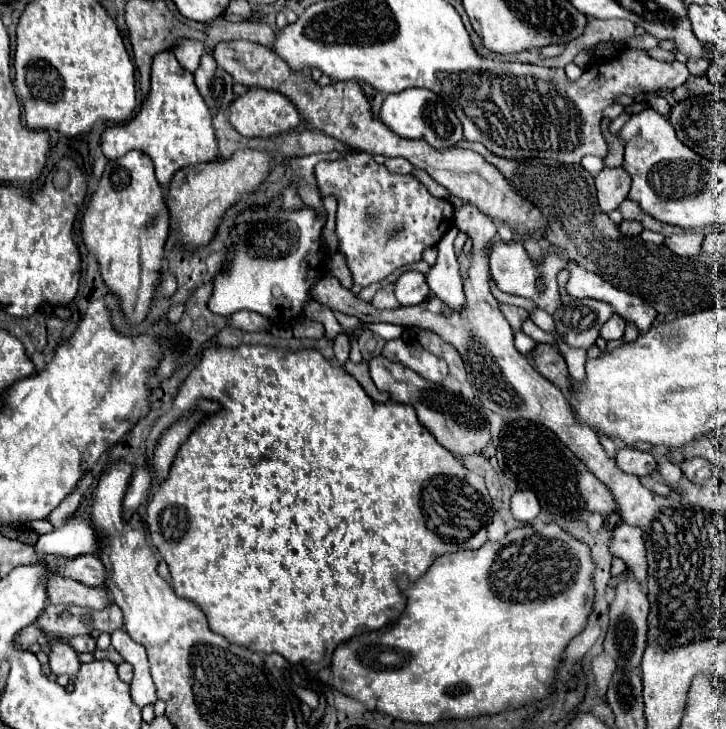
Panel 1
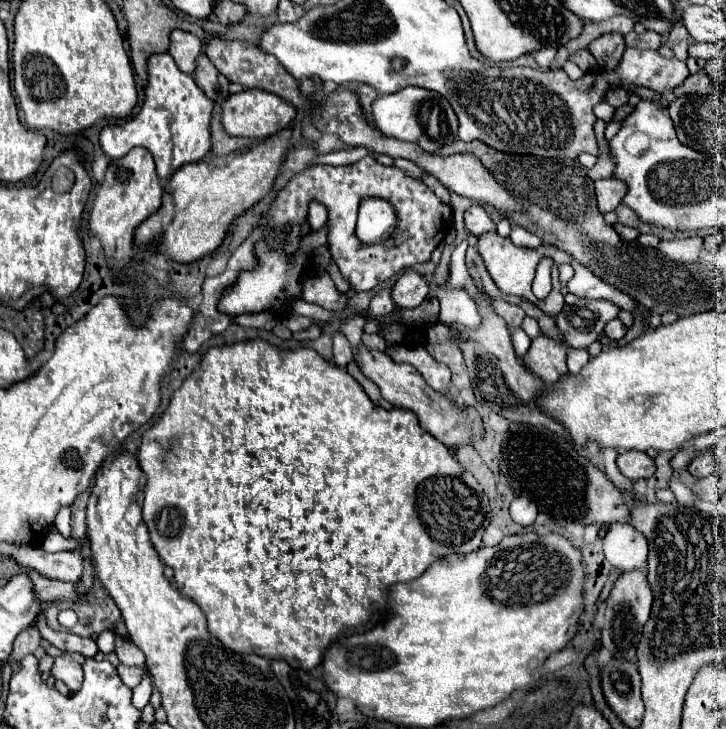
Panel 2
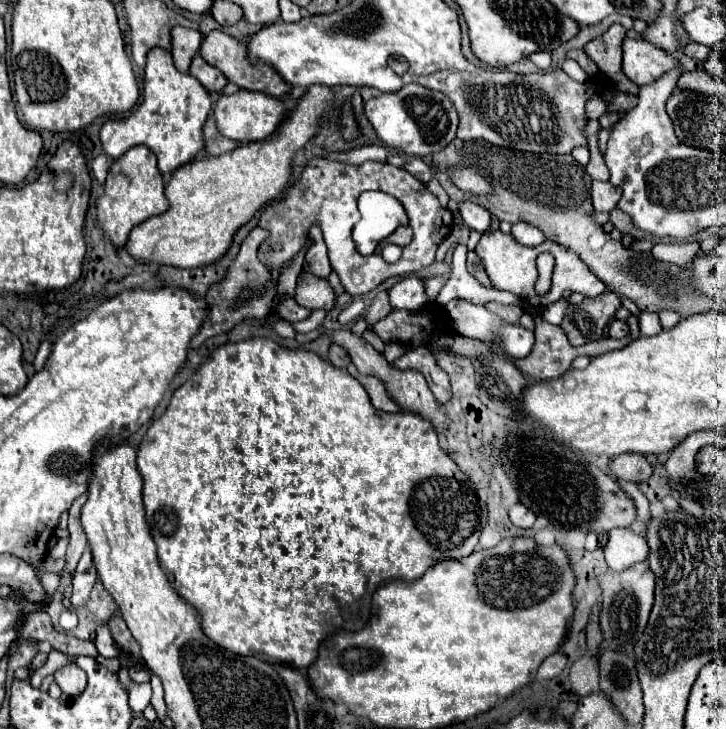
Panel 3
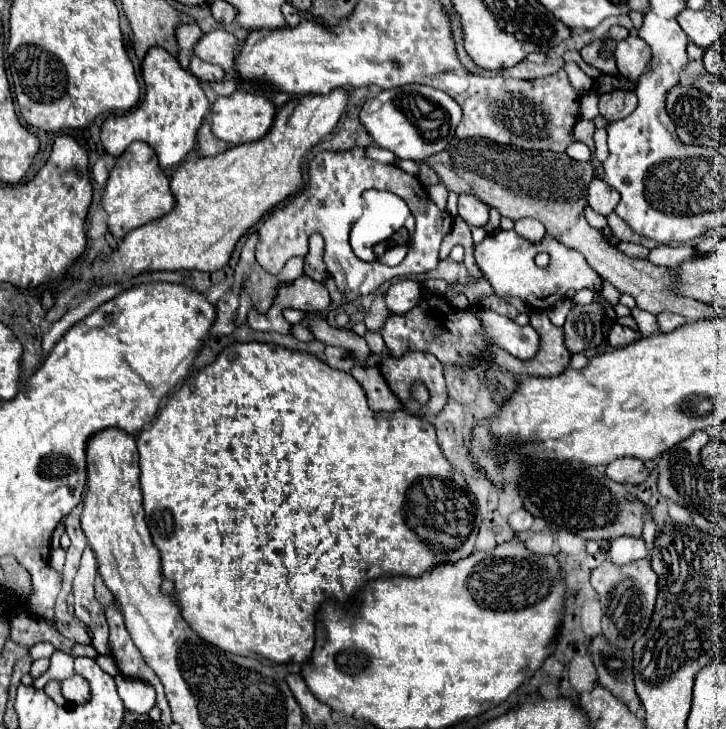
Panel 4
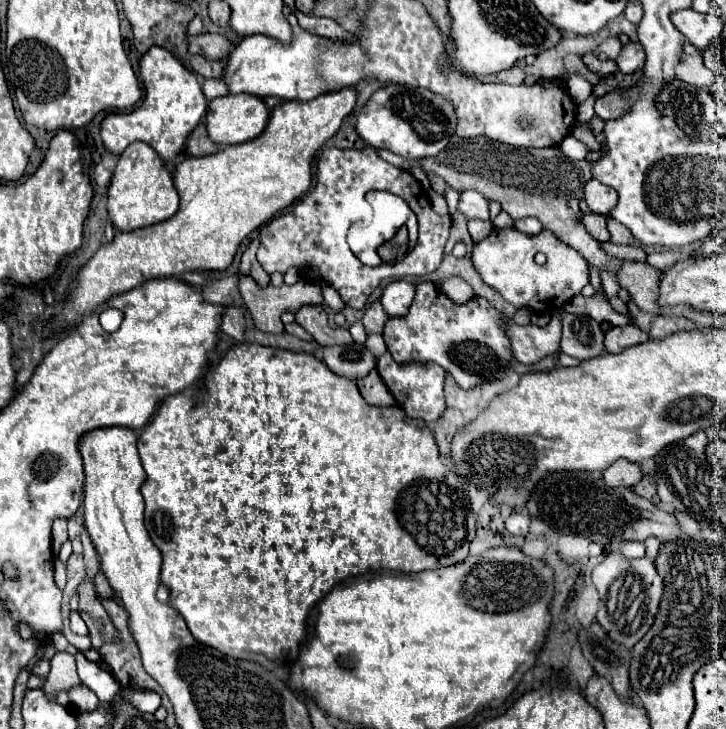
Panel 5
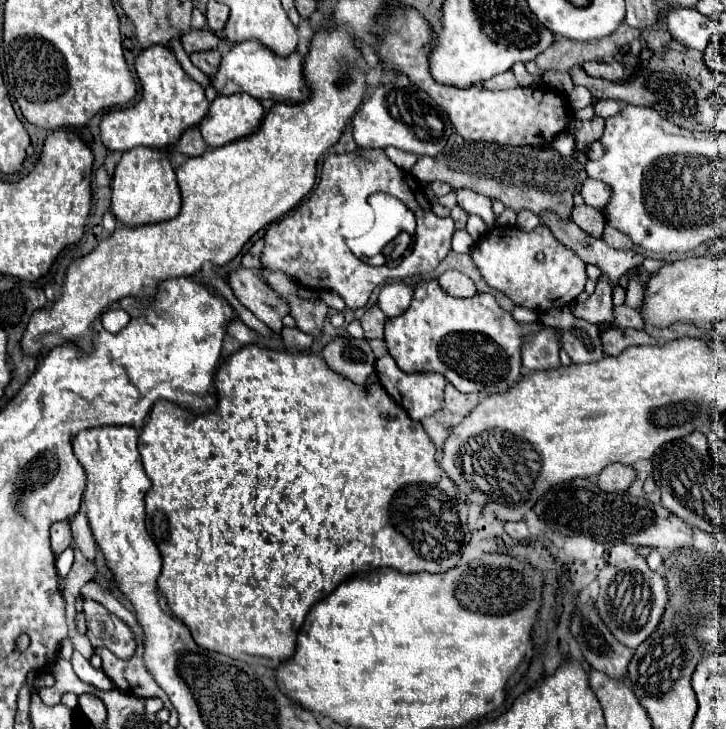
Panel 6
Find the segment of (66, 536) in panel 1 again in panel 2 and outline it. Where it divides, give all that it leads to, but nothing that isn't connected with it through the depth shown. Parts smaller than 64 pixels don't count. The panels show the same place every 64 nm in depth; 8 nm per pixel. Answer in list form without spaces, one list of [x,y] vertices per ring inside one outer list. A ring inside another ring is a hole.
[[[48,532],[44,542],[40,544],[46,552],[60,552],[60,550],[76,550],[80,544],[74,542],[74,538],[64,538],[60,532]]]

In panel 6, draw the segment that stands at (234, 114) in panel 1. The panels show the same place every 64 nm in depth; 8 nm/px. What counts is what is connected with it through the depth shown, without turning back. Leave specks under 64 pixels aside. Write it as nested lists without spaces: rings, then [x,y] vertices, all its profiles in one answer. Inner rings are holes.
[[[246,93],[216,96],[208,114],[198,124],[204,142],[212,148],[248,136],[260,126],[262,104]]]

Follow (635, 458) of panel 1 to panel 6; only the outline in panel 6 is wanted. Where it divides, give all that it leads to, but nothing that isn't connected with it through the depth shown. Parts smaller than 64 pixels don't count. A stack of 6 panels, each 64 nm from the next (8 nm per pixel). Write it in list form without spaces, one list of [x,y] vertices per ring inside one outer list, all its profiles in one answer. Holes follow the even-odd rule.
[[[610,464],[600,472],[598,488],[602,488],[602,492],[624,492],[634,478],[636,478],[636,472],[630,466]]]

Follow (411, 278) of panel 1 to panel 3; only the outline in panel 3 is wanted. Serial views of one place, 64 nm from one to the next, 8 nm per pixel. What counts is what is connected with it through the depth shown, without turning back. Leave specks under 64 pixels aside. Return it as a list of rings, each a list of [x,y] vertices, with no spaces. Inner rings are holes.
[[[416,276],[396,282],[390,288],[388,296],[394,310],[420,310],[428,302],[424,292],[424,282]]]

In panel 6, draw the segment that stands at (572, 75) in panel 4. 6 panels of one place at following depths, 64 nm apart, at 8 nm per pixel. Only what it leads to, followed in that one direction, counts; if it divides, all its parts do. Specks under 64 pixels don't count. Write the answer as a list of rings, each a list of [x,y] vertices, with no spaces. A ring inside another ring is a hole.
[[[574,86],[574,90],[572,90],[570,96],[568,96],[568,102],[570,102],[570,106],[572,106],[574,110],[578,110],[578,108],[590,106],[590,104],[592,104],[592,96],[590,96],[590,92],[588,92],[586,88]]]

